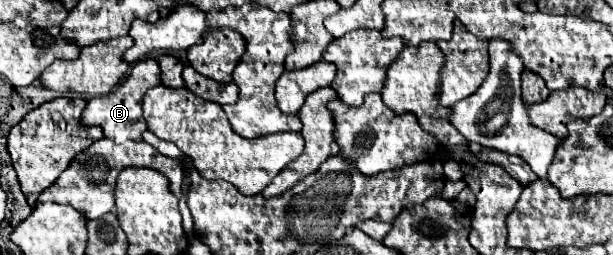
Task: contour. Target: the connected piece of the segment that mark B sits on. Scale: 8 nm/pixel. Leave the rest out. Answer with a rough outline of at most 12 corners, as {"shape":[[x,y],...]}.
{"shape":[[152,59],[138,61],[124,83],[94,97],[84,127],[116,143],[142,141],[140,99],[160,85]]}

